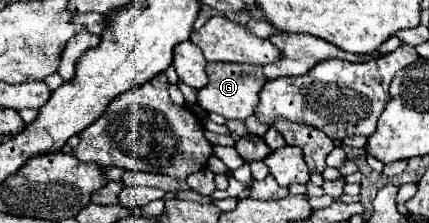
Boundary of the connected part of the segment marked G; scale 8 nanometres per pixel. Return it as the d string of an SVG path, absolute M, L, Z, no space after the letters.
M208 63L206 65L208 83L196 91L196 103L208 113L218 113L226 119L246 119L254 115L254 107L258 105L258 93L266 83L260 65L246 63Z

